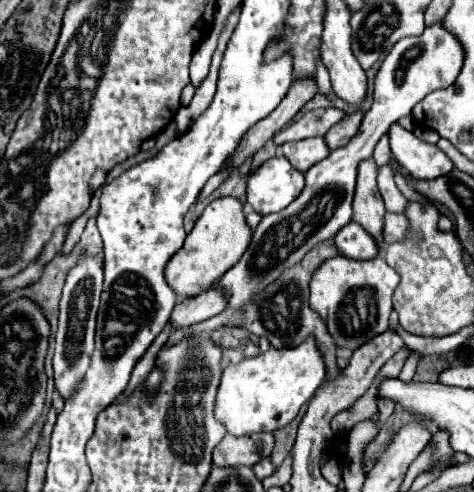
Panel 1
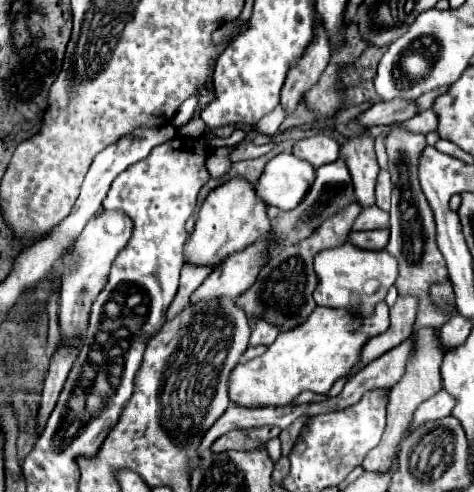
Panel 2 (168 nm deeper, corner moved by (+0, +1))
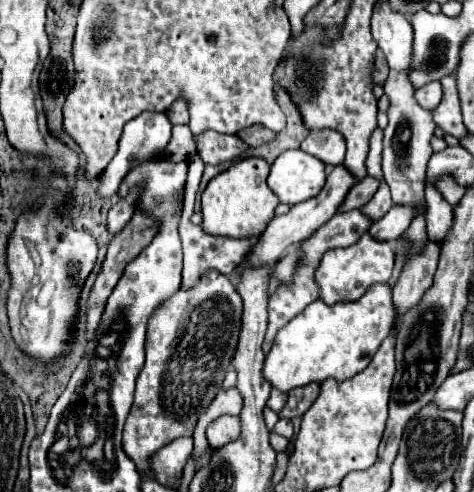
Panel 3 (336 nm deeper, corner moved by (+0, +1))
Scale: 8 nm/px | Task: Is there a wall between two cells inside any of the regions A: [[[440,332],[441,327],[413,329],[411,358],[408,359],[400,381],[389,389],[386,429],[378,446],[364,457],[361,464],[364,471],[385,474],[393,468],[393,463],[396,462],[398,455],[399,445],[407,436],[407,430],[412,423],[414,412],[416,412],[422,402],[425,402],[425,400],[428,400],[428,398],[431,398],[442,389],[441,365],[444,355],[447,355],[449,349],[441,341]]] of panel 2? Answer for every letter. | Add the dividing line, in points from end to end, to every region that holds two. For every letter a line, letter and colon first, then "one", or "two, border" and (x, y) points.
A: one

